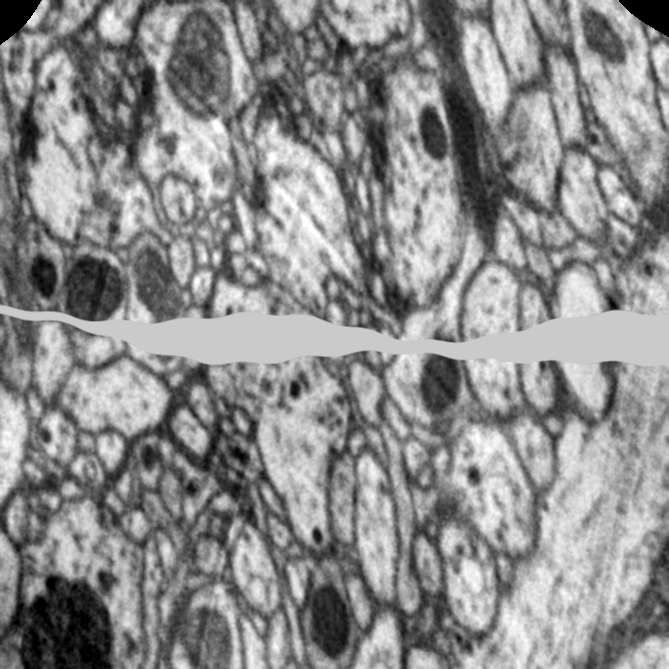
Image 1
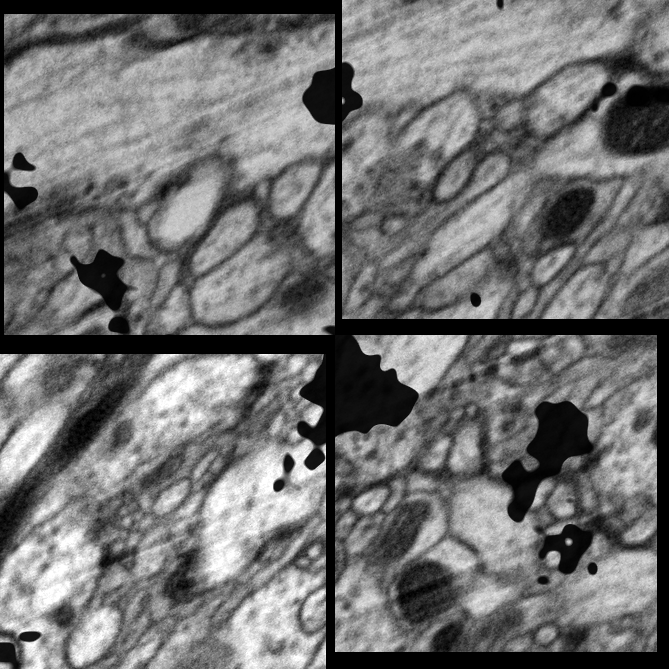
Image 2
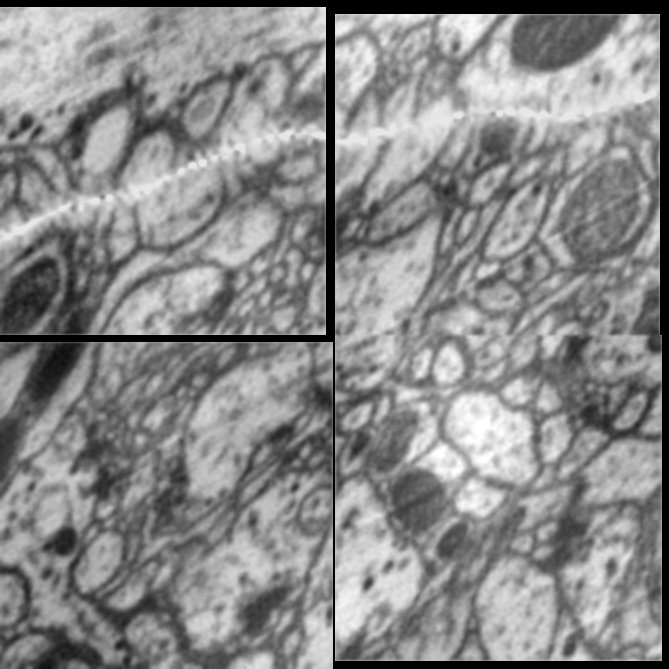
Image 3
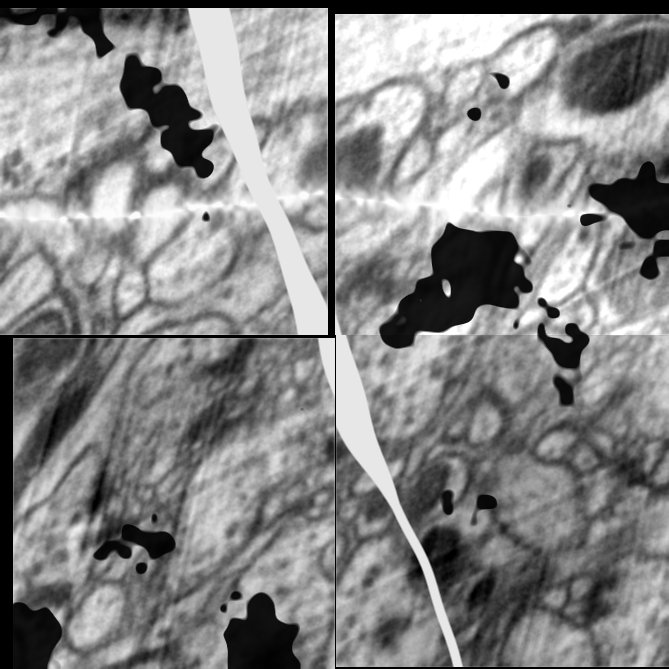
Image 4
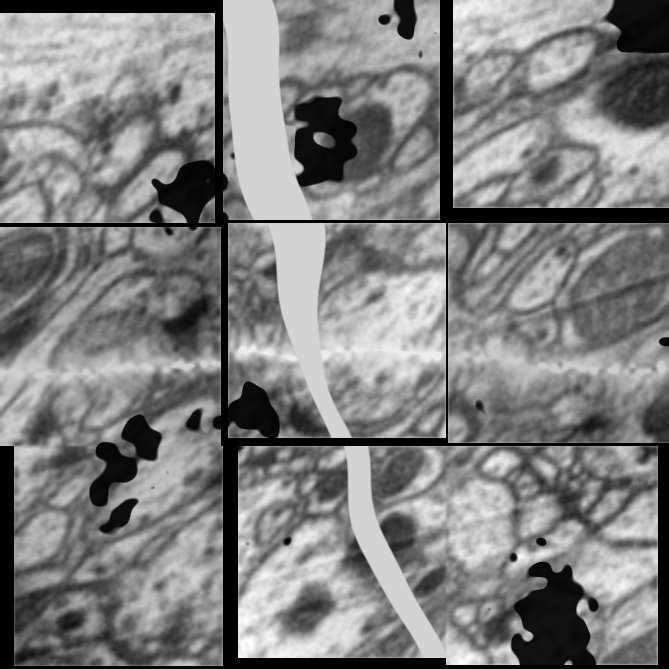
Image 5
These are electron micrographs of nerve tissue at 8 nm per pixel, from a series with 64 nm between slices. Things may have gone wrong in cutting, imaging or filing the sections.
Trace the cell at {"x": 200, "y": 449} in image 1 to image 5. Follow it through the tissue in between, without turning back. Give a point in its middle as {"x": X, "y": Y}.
{"x": 456, "y": 429}

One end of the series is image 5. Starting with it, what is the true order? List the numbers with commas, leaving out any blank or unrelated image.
5, 4, 3, 2, 1

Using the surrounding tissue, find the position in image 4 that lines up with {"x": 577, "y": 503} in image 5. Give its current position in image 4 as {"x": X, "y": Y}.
{"x": 639, "y": 467}

